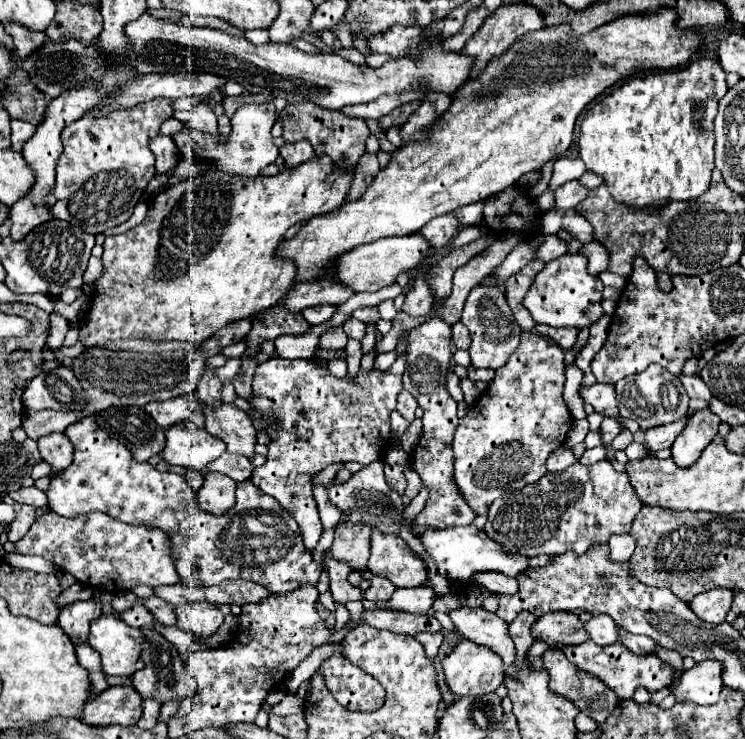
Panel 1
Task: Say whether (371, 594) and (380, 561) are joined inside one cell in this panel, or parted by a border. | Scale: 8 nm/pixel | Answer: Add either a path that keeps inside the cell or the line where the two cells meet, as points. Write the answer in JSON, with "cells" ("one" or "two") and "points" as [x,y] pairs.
{"cells":"two","points":[[366,569],[375,576],[387,578],[387,580],[390,580],[396,586],[396,588]]}

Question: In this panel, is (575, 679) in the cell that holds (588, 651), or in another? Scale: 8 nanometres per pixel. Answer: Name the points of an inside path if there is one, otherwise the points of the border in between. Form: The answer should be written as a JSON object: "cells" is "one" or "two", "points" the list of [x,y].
{"cells":"two","points":[[560,649],[567,657],[567,660],[570,660],[577,668],[590,672],[607,684],[621,702]]}

